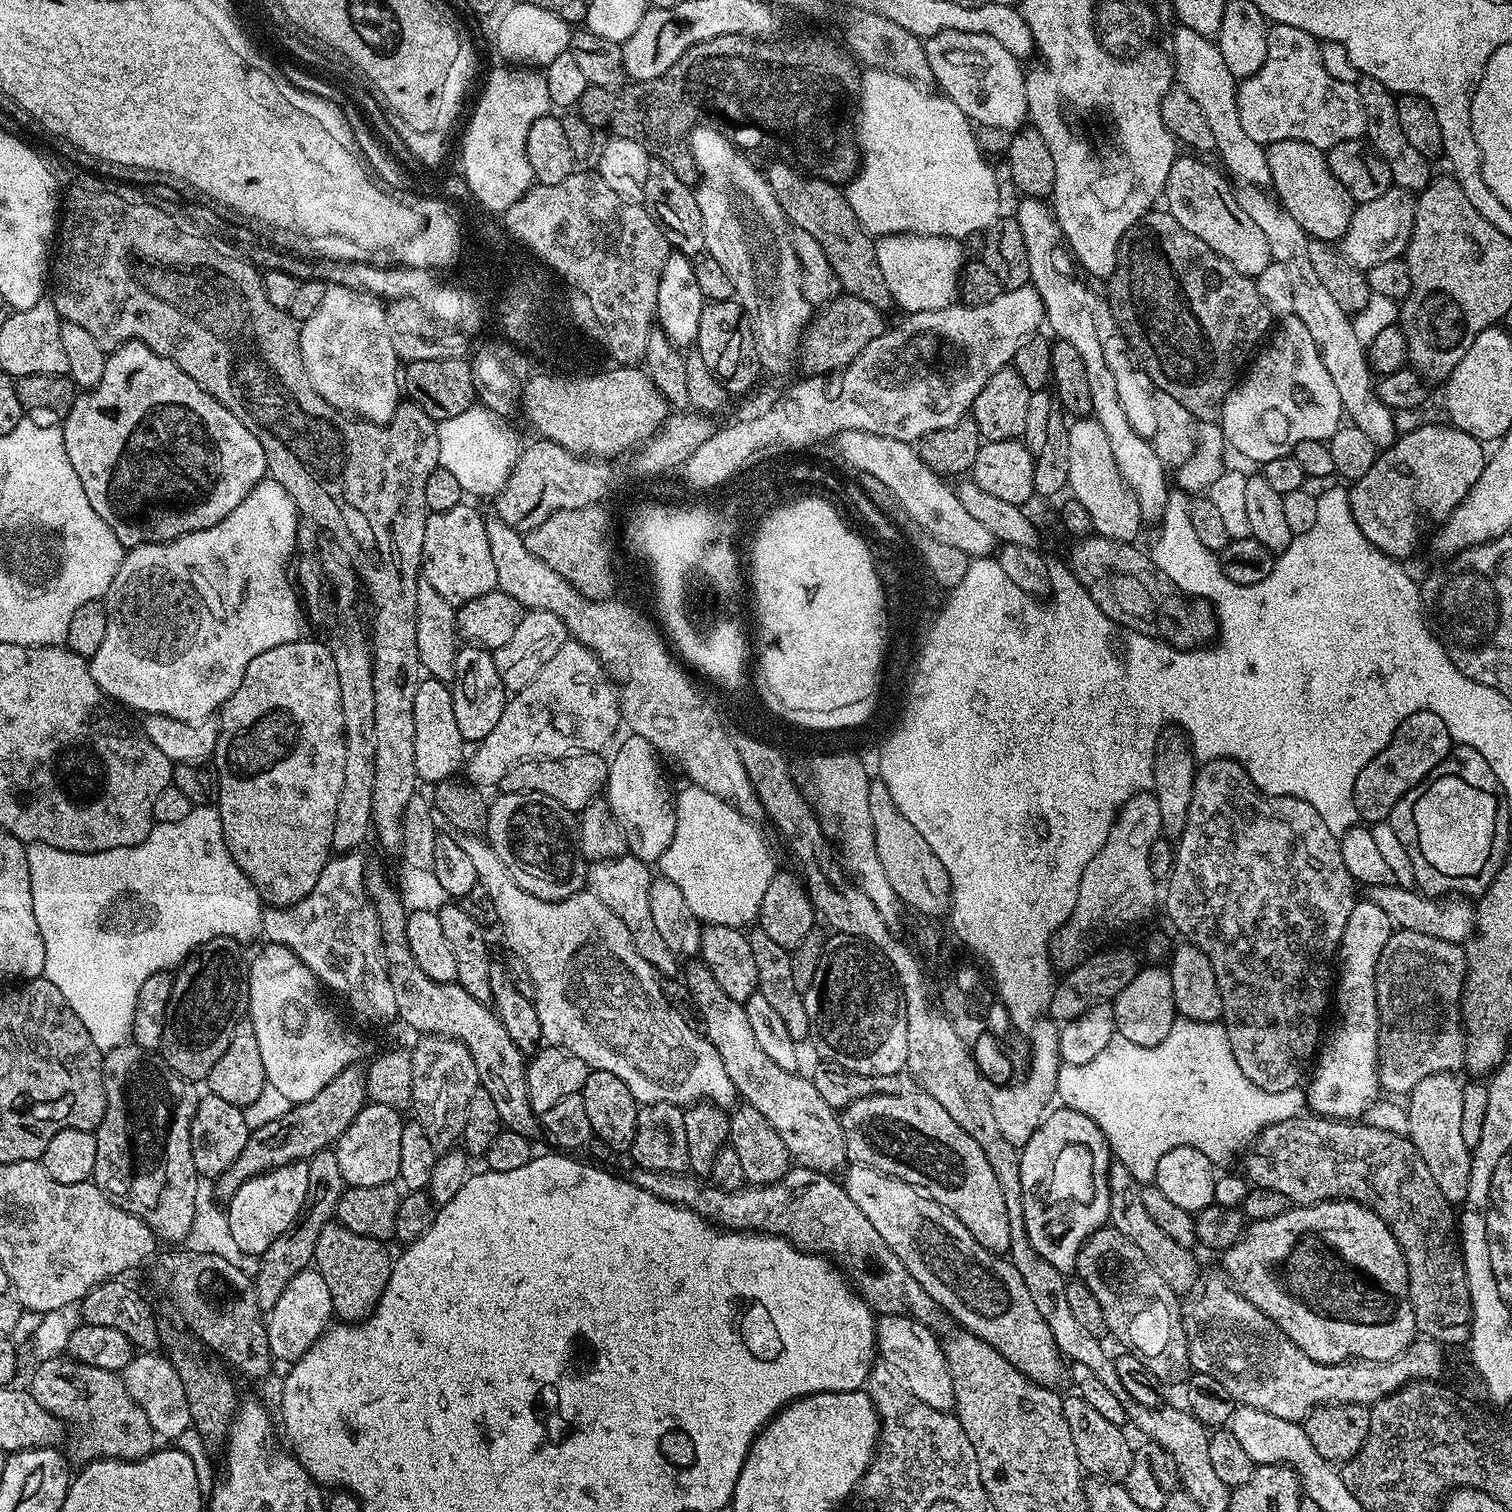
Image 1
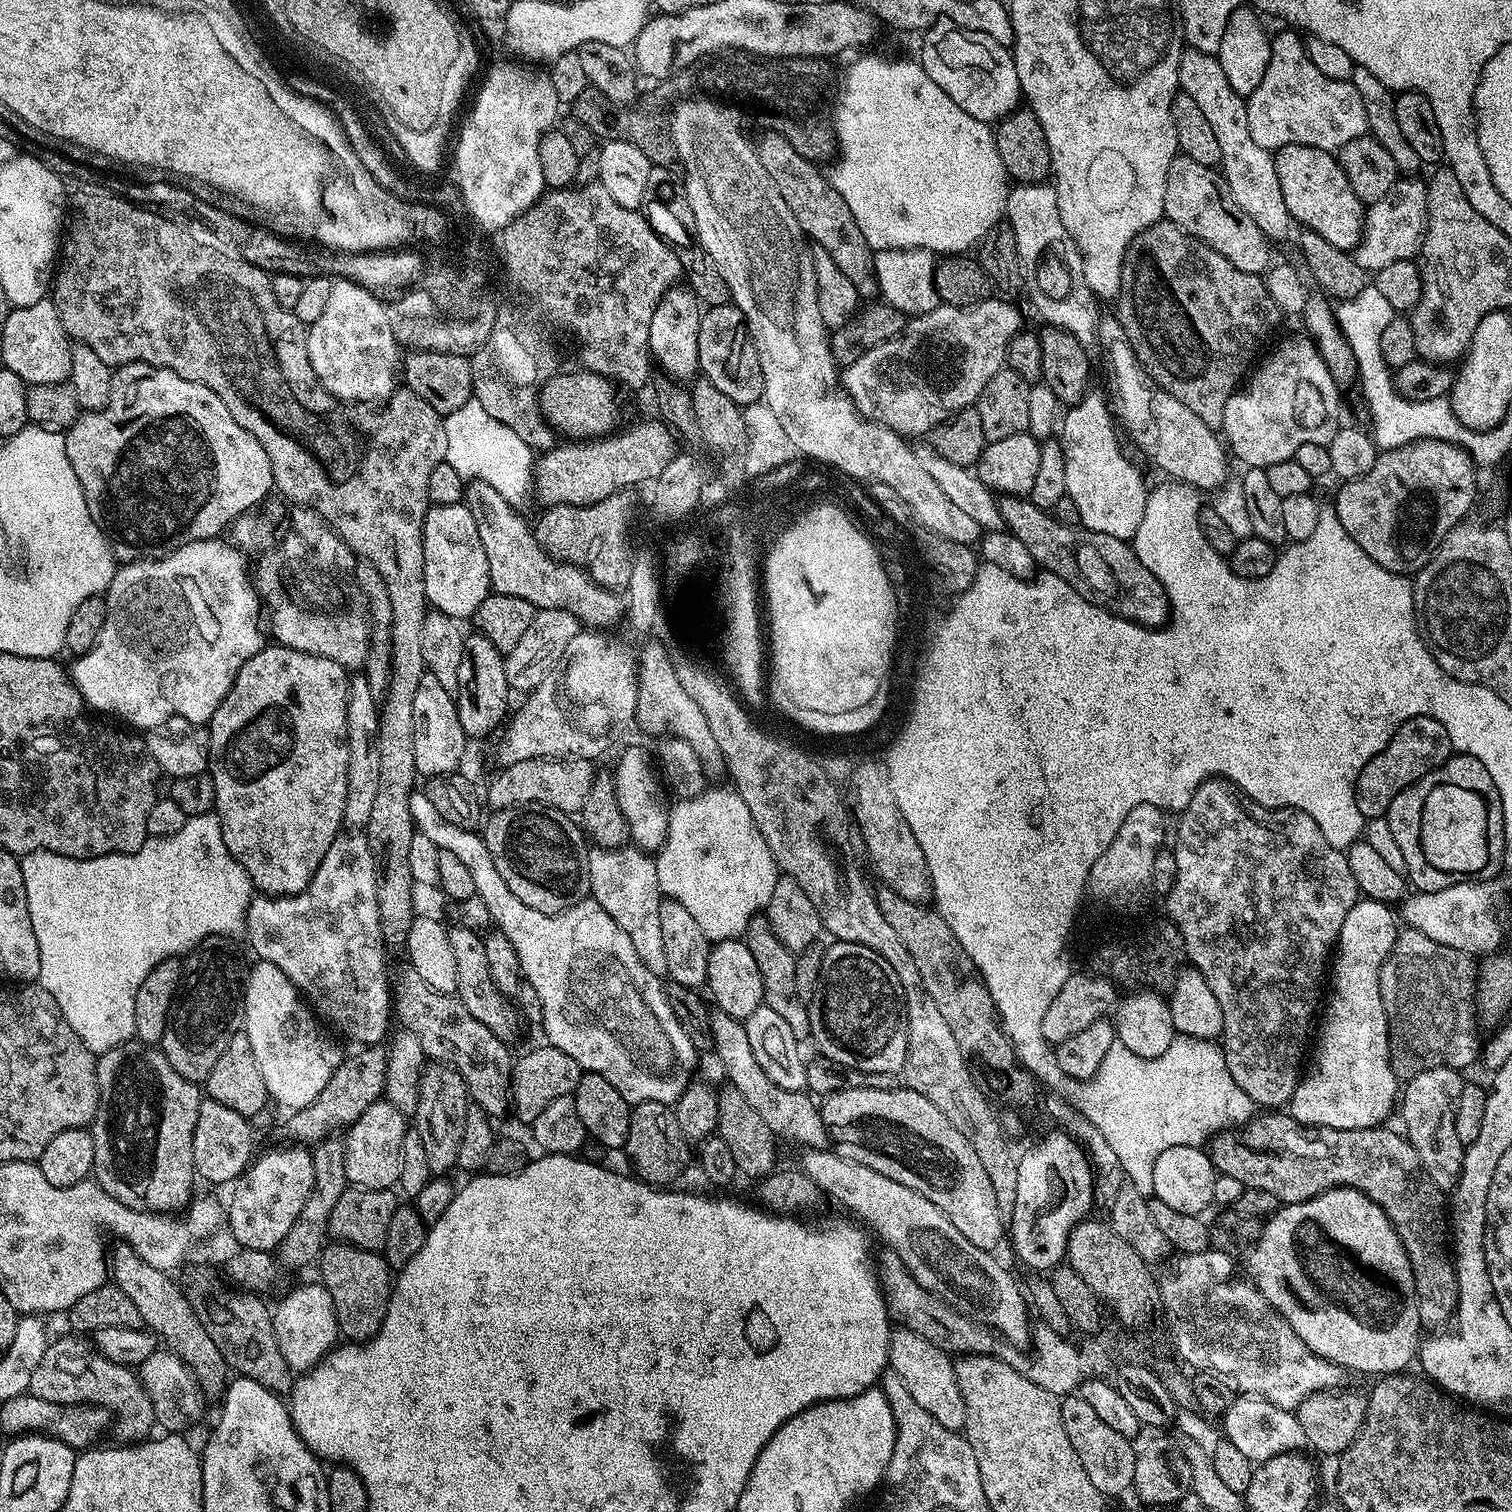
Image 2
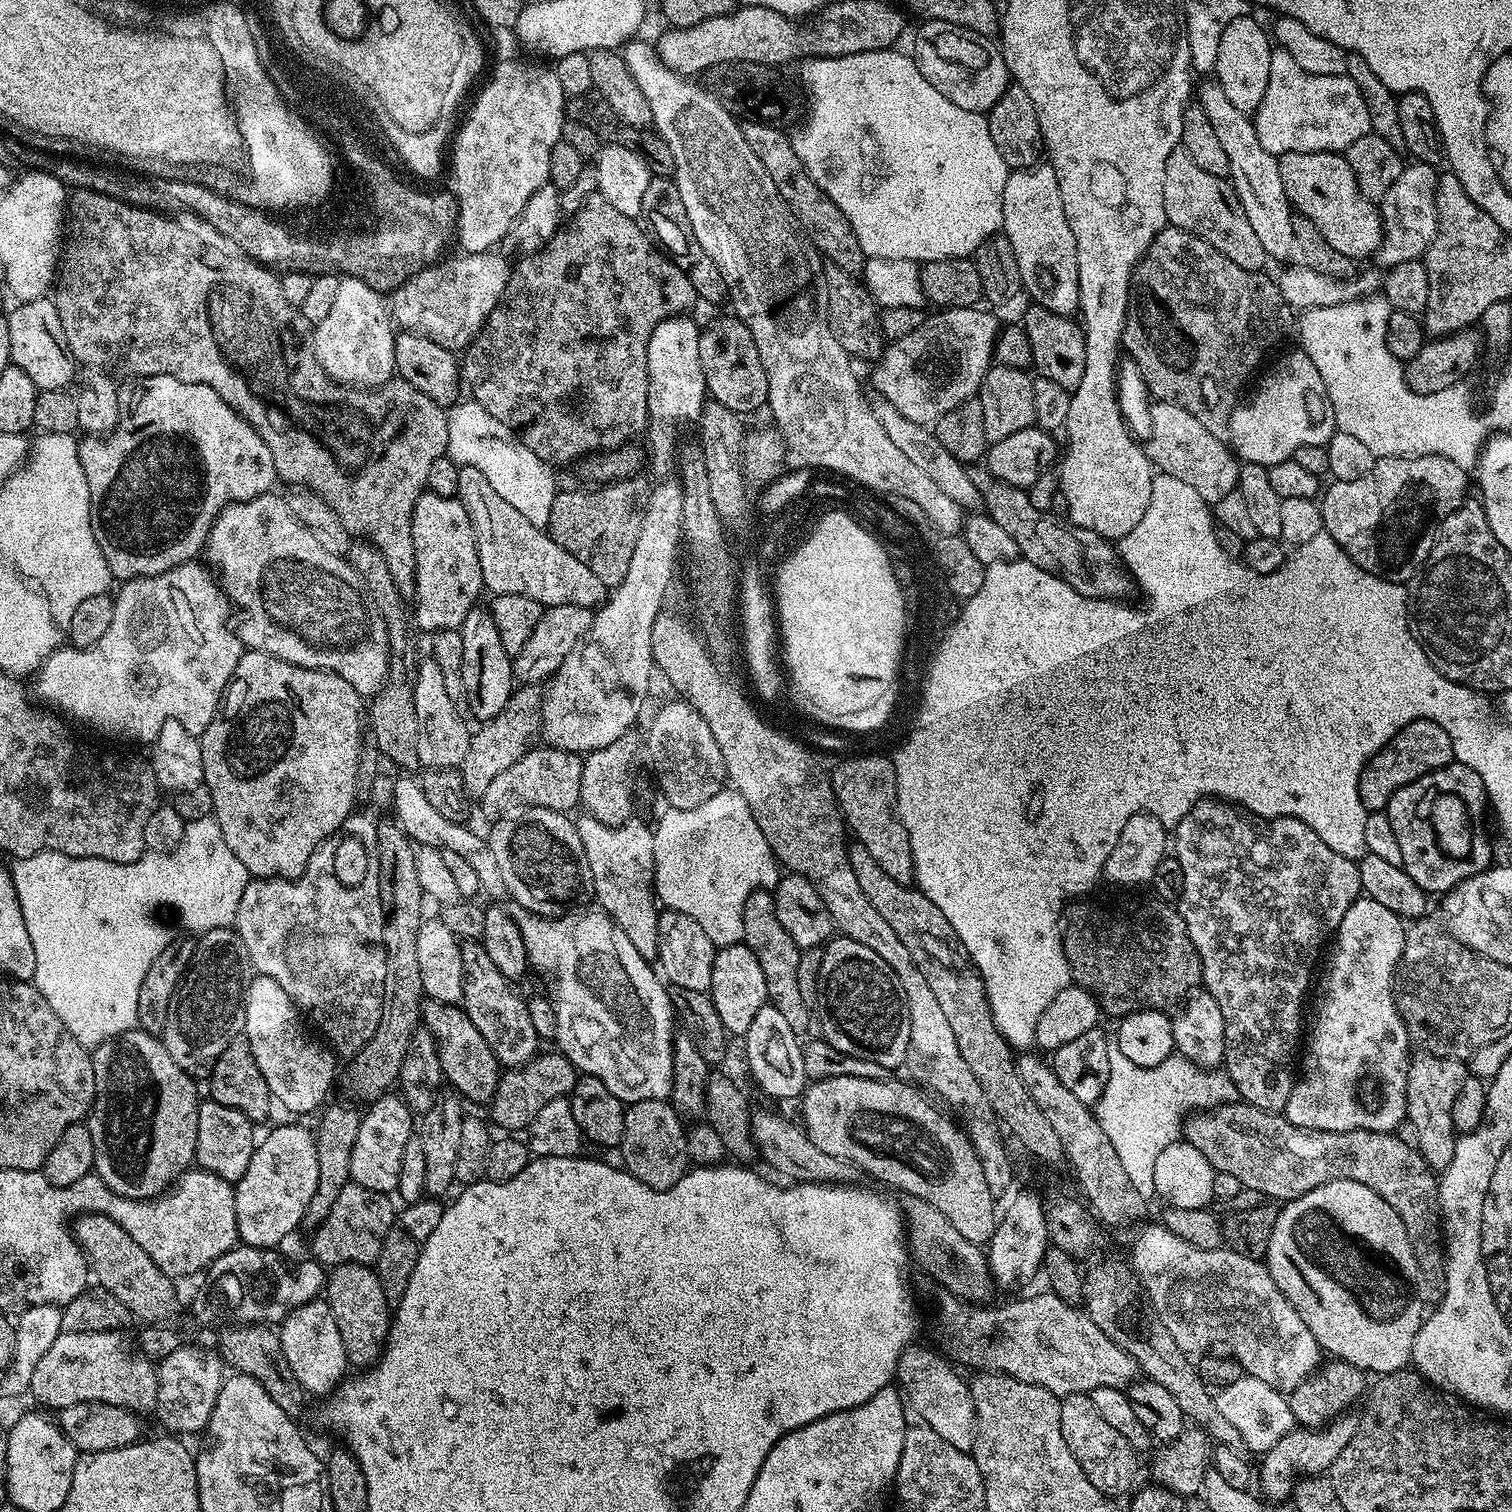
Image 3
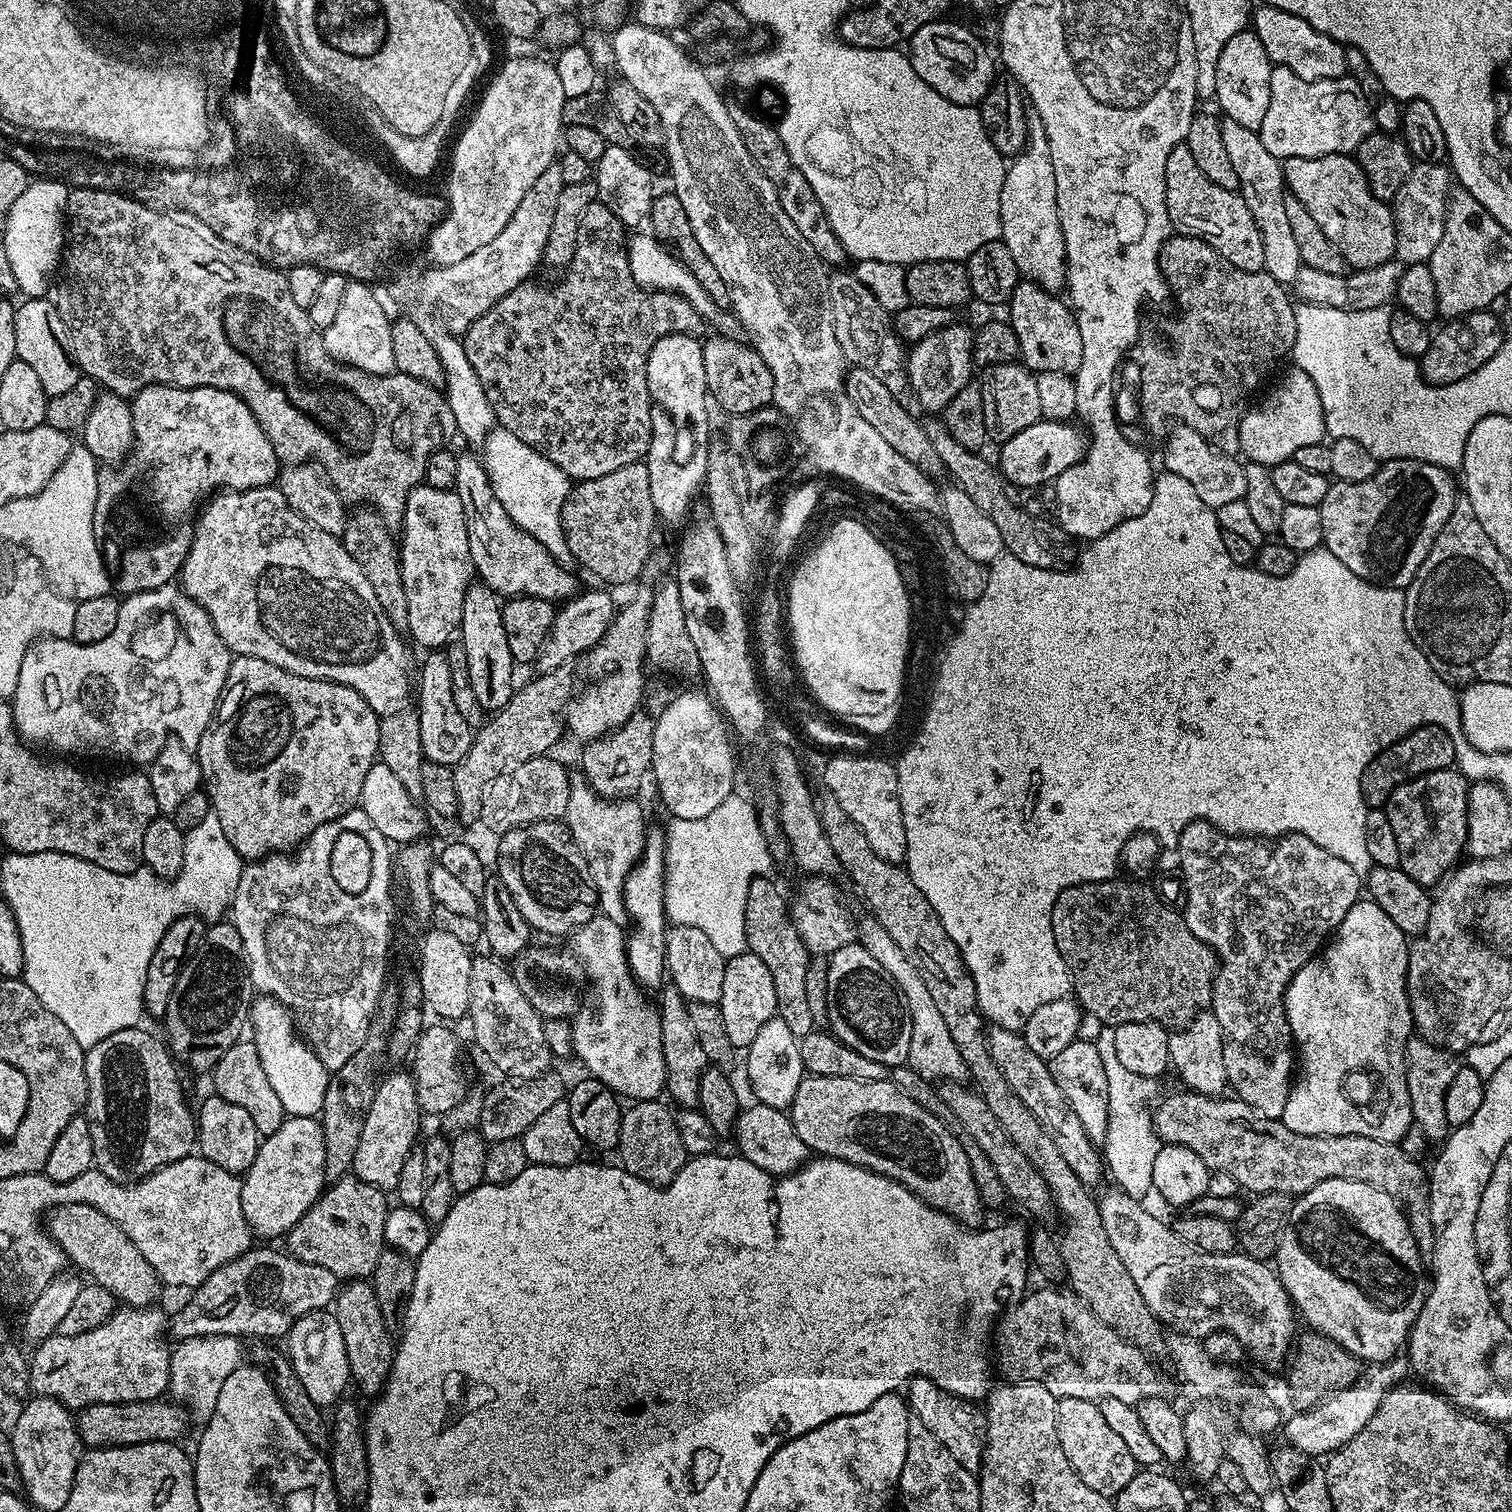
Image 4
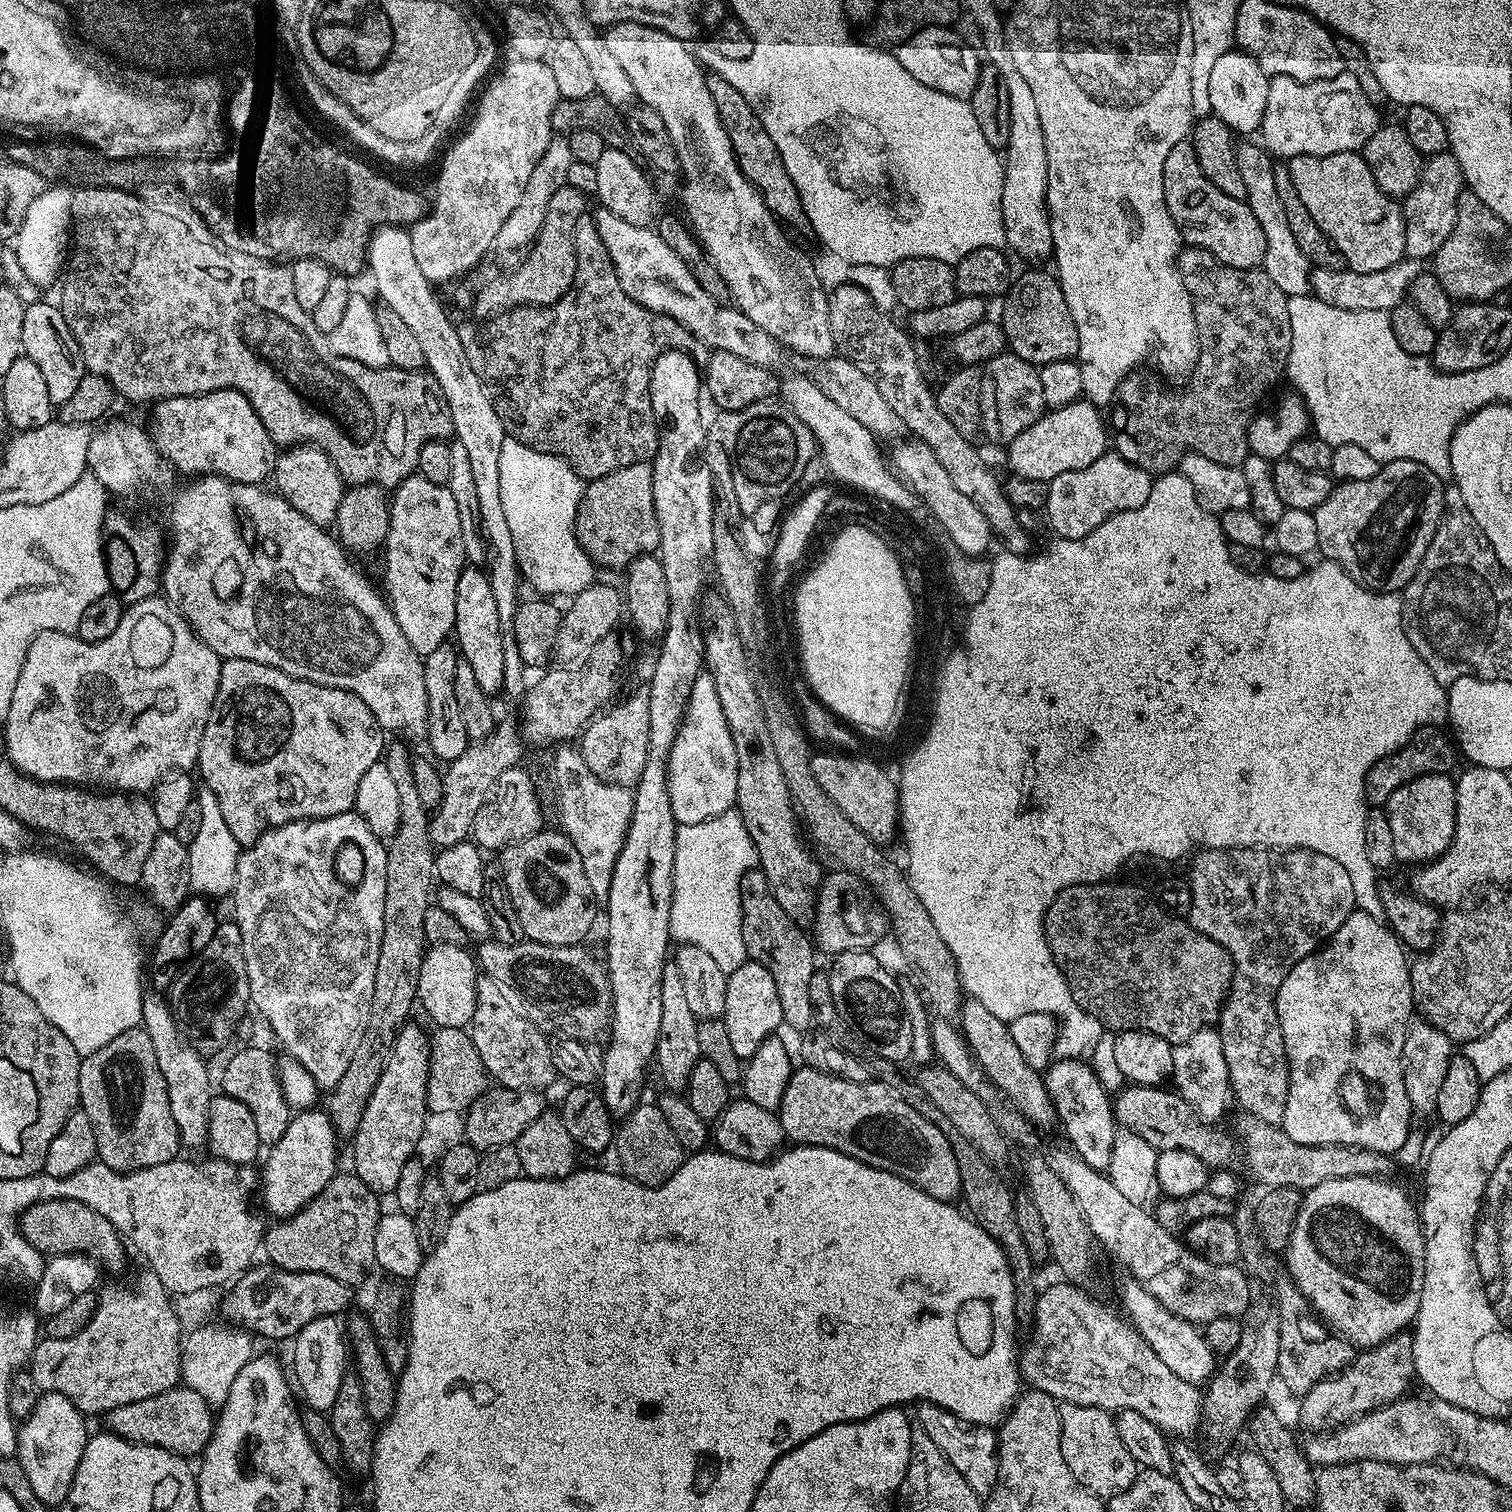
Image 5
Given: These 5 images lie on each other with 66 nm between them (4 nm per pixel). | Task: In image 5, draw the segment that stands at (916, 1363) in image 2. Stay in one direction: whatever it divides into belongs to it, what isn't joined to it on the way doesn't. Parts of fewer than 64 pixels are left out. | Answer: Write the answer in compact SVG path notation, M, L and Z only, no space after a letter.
M924 1402L919 1405L919 1408L918 1426L920 1429L930 1434L930 1442L934 1442L934 1446L942 1450L950 1466L954 1466L954 1470L958 1470L958 1474L966 1478L966 1486L970 1486L970 1490L974 1490L977 1496L987 1497L992 1487L998 1482L1000 1450L997 1433L993 1429L983 1428L977 1424L967 1424L937 1404Z

